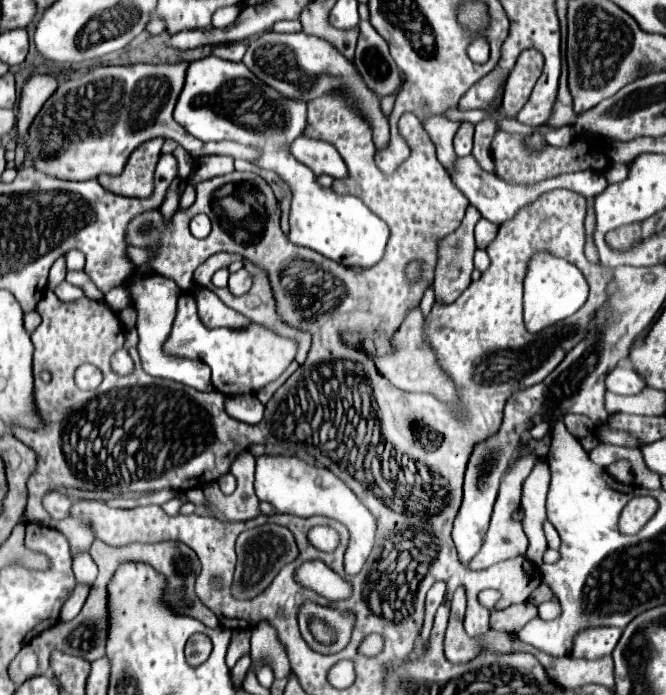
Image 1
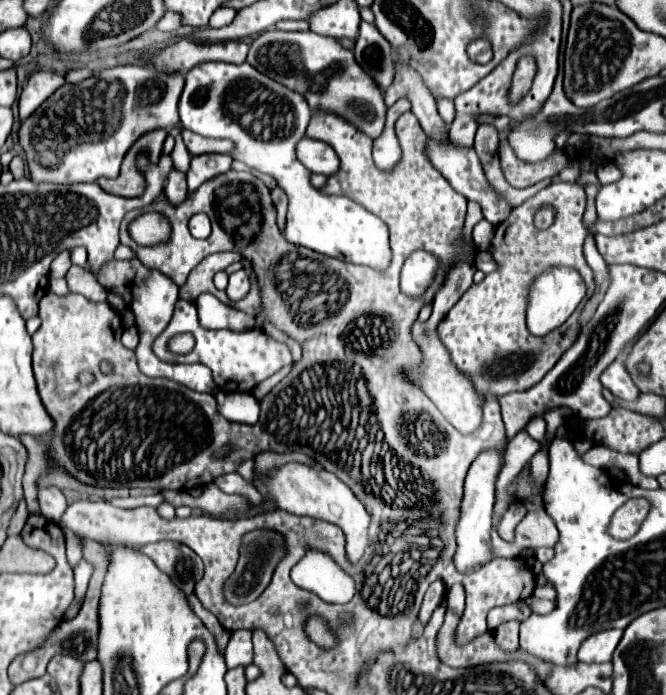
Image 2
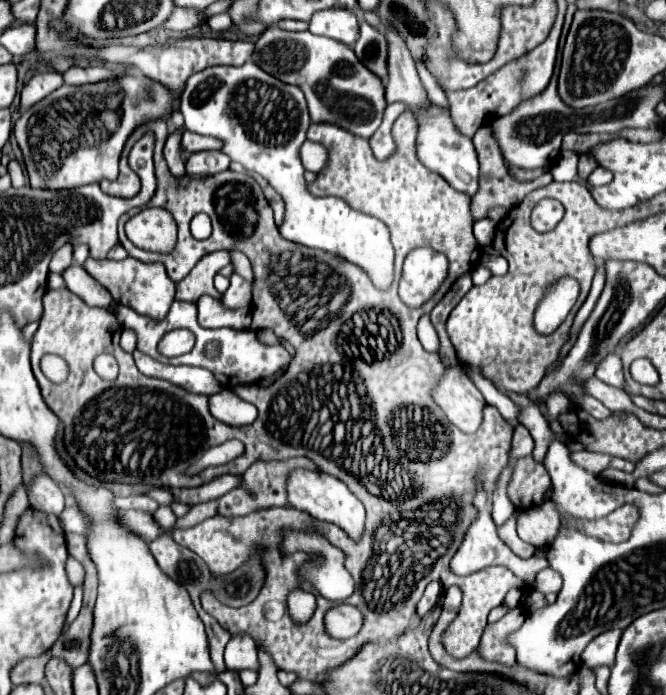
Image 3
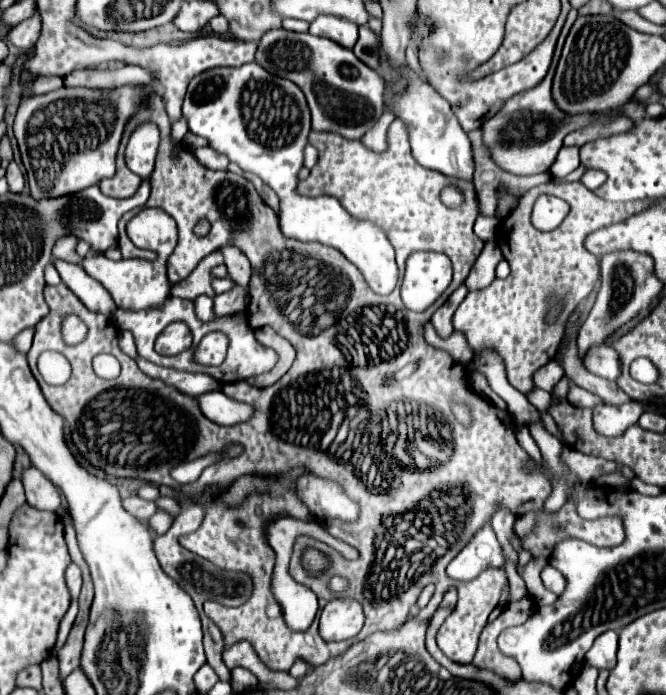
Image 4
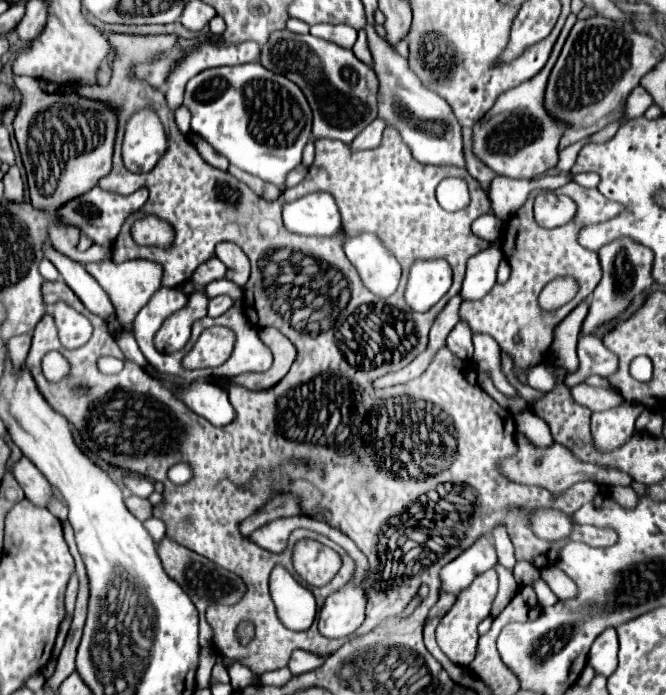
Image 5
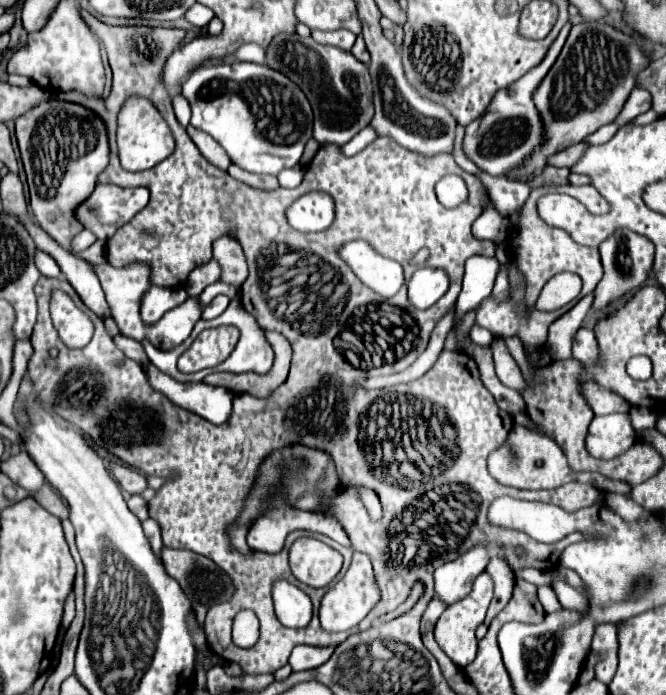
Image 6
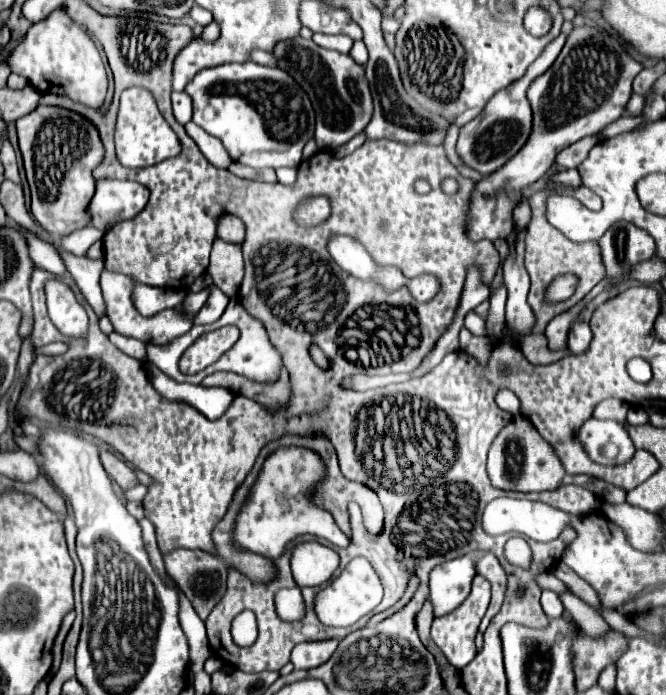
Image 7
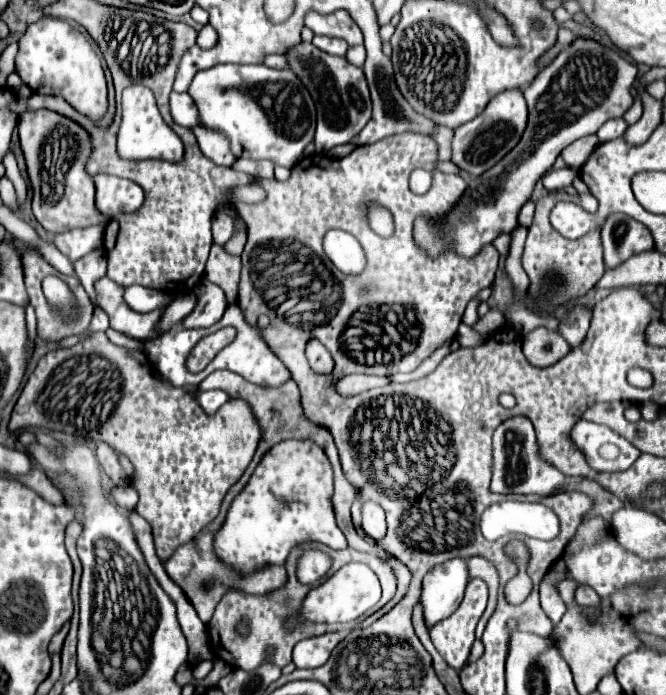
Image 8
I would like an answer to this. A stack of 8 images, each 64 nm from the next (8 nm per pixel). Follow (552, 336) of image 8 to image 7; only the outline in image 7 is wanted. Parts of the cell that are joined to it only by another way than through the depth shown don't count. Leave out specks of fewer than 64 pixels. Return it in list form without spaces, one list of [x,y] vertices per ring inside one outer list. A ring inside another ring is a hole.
[[[528,334],[528,336],[524,336],[522,342],[520,342],[520,350],[528,358],[528,362],[532,362],[536,366],[552,364],[567,354],[567,351],[550,350],[548,340],[546,340],[544,334]]]

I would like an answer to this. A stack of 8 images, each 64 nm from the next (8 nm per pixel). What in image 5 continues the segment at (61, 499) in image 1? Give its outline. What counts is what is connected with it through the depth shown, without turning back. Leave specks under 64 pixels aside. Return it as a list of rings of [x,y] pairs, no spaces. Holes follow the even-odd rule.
[[[22,456],[10,468],[10,472],[16,478],[16,482],[22,486],[28,500],[32,500],[36,506],[46,506],[48,504],[48,500],[52,496],[52,488],[48,484],[48,480],[44,478],[44,474],[26,456]]]

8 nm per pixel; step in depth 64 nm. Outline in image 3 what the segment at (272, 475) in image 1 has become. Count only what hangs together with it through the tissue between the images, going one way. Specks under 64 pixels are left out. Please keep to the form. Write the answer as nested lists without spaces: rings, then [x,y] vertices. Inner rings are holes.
[[[294,470],[290,480],[288,480],[288,506],[304,510],[316,520],[338,524],[340,528],[344,528],[348,532],[348,536],[352,540],[360,540],[360,532],[362,532],[362,526],[364,526],[364,520],[366,520],[364,506],[346,488],[346,484],[340,482],[334,476],[328,476],[328,474],[322,474],[322,472],[316,472],[316,470],[314,472],[310,472],[310,470]]]

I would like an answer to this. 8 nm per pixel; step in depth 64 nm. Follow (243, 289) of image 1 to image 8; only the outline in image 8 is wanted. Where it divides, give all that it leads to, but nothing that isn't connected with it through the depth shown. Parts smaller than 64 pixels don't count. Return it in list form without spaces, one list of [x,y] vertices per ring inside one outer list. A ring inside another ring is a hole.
[[[202,280],[194,288],[194,292],[196,292],[198,302],[194,310],[182,320],[182,328],[208,328],[216,324],[228,306],[222,288],[214,282]]]

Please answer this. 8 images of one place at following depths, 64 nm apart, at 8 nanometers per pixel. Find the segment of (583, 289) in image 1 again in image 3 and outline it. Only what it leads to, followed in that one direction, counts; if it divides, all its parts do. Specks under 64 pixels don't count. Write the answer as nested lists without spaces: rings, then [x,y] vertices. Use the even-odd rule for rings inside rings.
[[[562,278],[556,284],[552,284],[544,296],[544,300],[538,304],[534,314],[534,326],[542,334],[554,332],[564,318],[568,316],[570,308],[574,306],[578,298],[578,284],[572,278]]]

